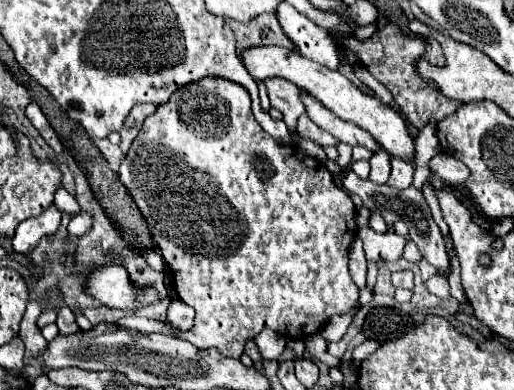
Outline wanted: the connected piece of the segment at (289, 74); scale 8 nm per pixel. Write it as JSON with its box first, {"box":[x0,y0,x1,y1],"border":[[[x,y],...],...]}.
{"box":[243,46,415,162],"border":[[[261,46],[261,48],[245,50],[243,64],[257,82],[261,82],[269,76],[277,76],[277,78],[285,78],[285,80],[297,84],[299,88],[307,90],[311,96],[315,96],[319,102],[323,102],[323,106],[327,106],[331,112],[335,112],[341,120],[353,122],[353,124],[361,126],[363,130],[367,130],[389,156],[403,158],[405,162],[415,160],[415,138],[411,136],[407,122],[401,118],[401,114],[395,108],[383,104],[379,98],[371,98],[371,96],[363,94],[343,74],[331,72],[325,66],[311,62],[309,58],[303,58],[295,50],[281,48],[281,46]]]}

